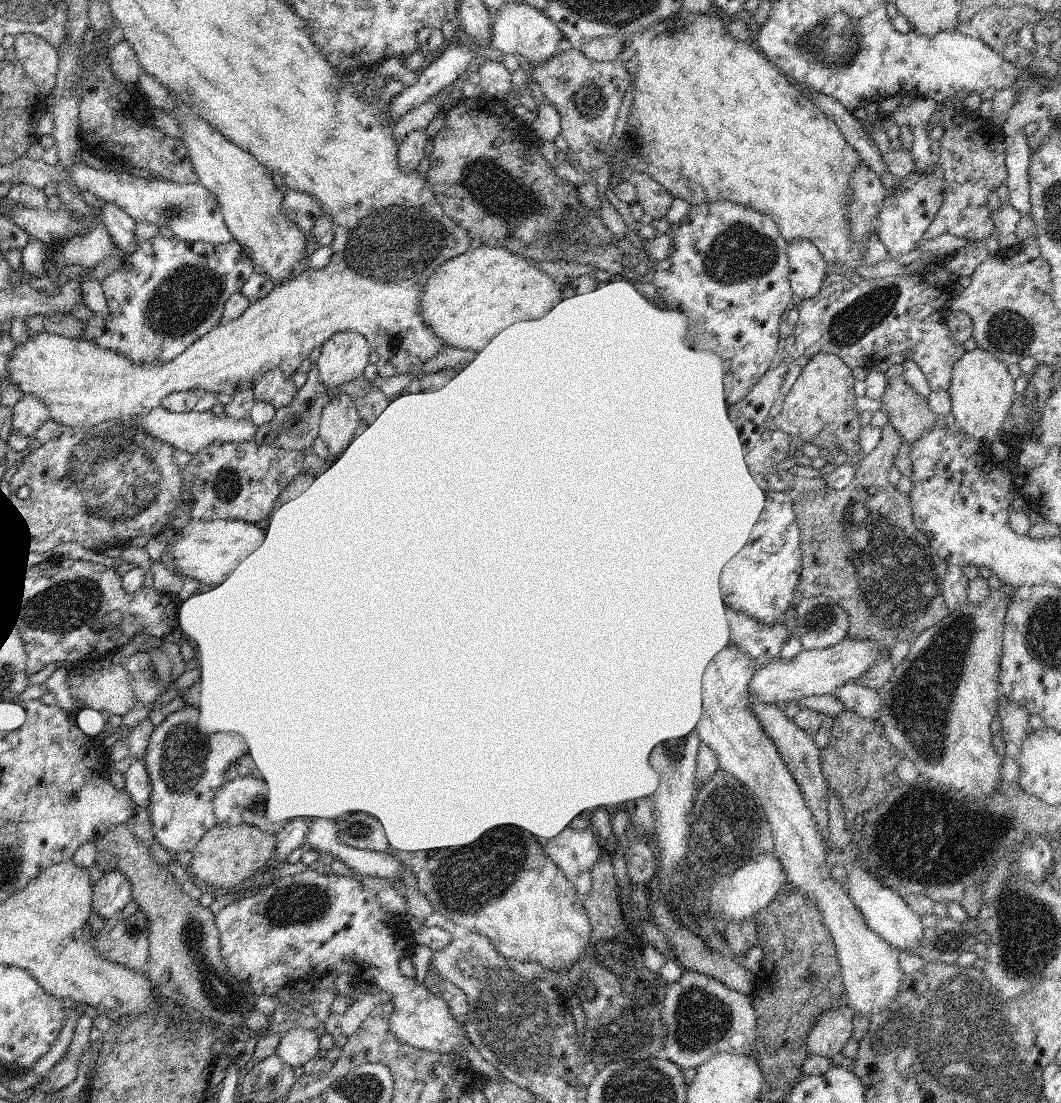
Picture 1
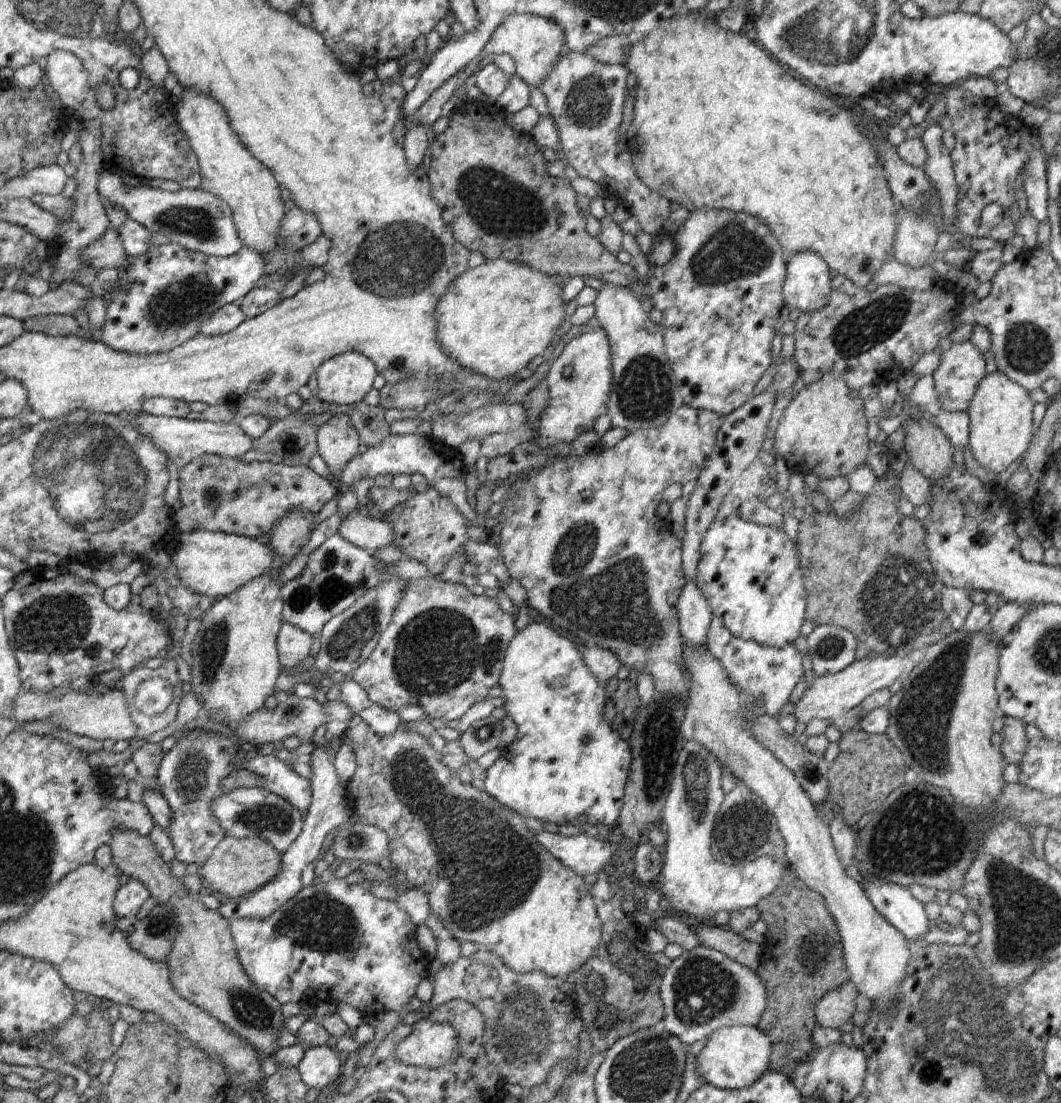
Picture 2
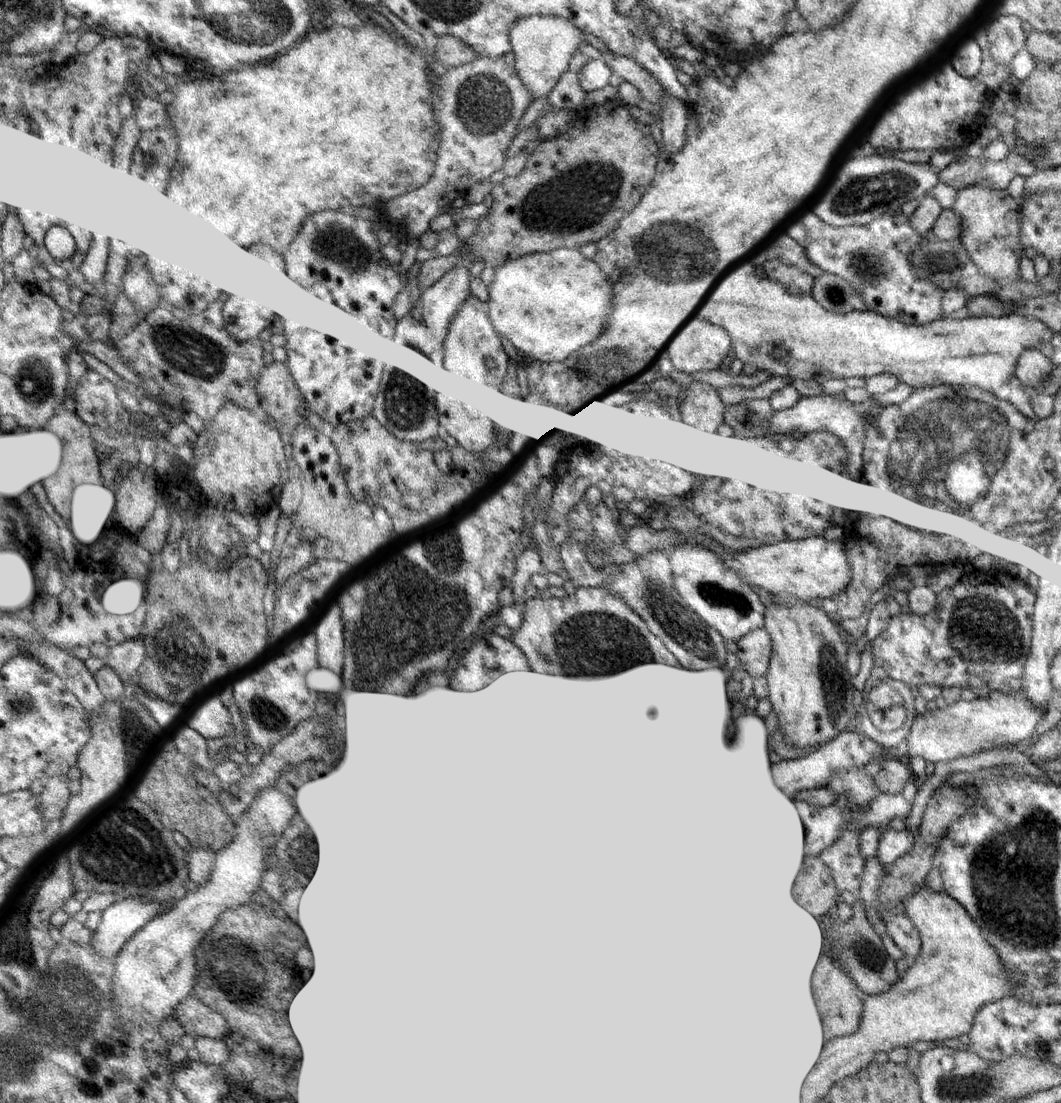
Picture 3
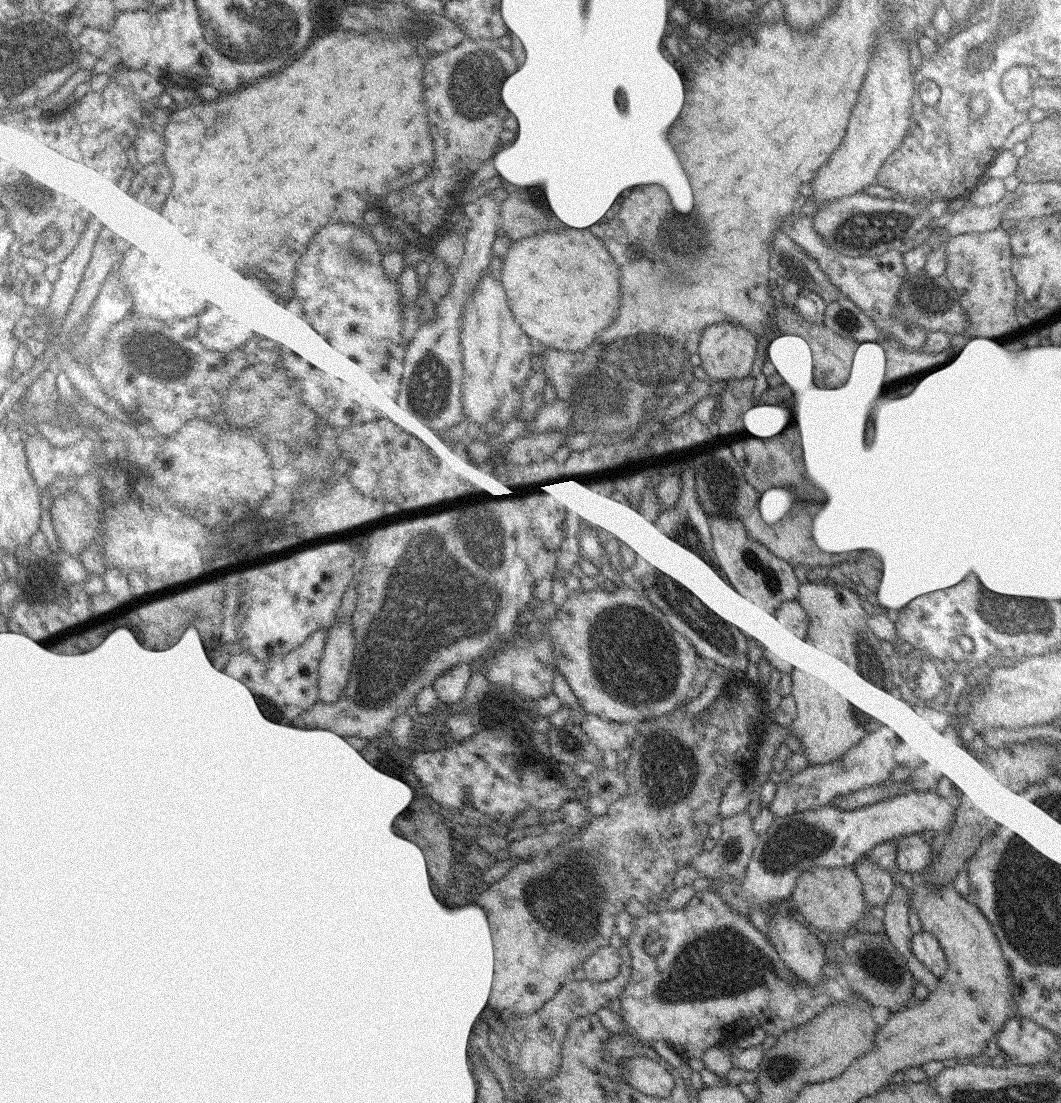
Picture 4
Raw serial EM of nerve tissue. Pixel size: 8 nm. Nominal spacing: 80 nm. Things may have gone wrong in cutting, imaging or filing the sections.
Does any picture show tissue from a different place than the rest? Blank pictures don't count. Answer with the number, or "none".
none

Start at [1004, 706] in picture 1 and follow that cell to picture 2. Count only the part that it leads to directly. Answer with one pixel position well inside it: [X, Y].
[1015, 739]

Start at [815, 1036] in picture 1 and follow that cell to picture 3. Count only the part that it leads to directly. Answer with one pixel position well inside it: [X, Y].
[201, 1021]

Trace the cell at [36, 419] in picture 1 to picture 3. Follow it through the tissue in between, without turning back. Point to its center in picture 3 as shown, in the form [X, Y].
[1031, 368]

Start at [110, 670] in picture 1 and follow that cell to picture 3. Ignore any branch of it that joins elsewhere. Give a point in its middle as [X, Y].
[962, 729]

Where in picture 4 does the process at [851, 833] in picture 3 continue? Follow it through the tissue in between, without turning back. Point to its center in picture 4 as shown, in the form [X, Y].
[877, 887]

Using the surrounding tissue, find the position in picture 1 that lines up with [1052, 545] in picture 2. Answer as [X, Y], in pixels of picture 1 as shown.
[1044, 520]

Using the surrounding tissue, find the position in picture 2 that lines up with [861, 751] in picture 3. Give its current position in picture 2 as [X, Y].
[179, 736]

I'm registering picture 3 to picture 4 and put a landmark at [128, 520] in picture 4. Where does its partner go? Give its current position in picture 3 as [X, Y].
[180, 505]

